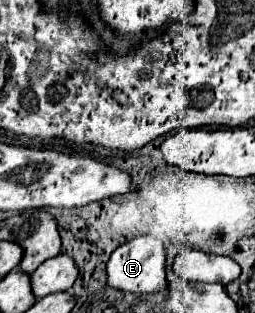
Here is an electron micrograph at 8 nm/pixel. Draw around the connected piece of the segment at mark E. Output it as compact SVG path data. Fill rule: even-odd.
M135 236L133 240L121 244L109 258L107 262L107 276L109 276L109 286L127 290L127 292L139 292L139 294L149 294L163 290L167 280L165 280L165 252L163 244L153 238L153 236Z

